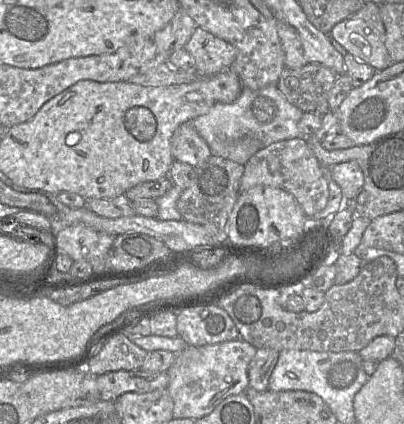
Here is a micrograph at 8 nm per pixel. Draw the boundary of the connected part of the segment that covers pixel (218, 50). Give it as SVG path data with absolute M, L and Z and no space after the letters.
M199 27L184 48L193 58L195 70L201 78L230 69L237 57L234 46Z

